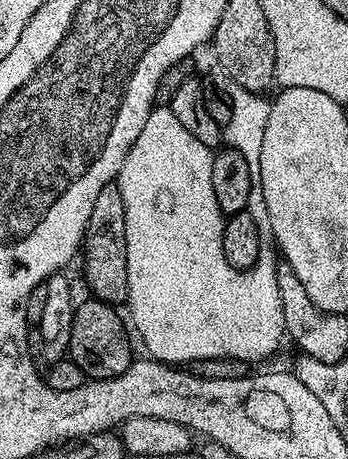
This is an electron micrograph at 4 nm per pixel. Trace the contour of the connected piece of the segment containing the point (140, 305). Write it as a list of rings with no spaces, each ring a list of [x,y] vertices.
[[[155,107],[155,108],[153,108],[153,109],[151,109],[151,110],[150,110],[150,114],[149,114],[149,115],[148,115],[148,123],[144,123],[144,131],[140,131],[140,139],[136,139],[136,143],[132,143],[132,147],[131,147],[131,148],[130,148],[130,150],[129,150],[129,151],[128,151],[128,155],[127,155],[127,156],[126,156],[126,158],[125,158],[125,159],[124,159],[124,163],[123,163],[123,164],[122,164],[122,166],[121,166],[121,167],[120,167],[120,171],[119,171],[119,172],[118,172],[118,175],[117,175],[117,178],[116,178],[116,184],[118,184],[118,186],[119,186],[119,187],[120,187],[120,195],[124,195],[124,219],[125,219],[125,220],[126,220],[126,250],[127,250],[127,251],[128,251],[128,295],[127,295],[127,296],[126,296],[126,301],[127,301],[127,302],[128,302],[128,306],[129,306],[129,305],[130,305],[130,317],[131,317],[131,318],[130,318],[130,317],[129,317],[129,320],[130,320],[130,321],[131,321],[131,322],[132,322],[132,325],[133,325],[133,321],[132,321],[132,320],[134,320],[134,325],[135,325],[135,327],[136,327],[136,328],[138,328],[138,333],[139,333],[139,335],[140,335],[140,336],[142,336],[142,341],[143,341],[143,343],[144,343],[144,344],[146,344],[146,349],[147,349],[147,351],[148,351],[148,352],[150,352],[150,353],[147,353],[147,354],[149,354],[149,356],[150,356],[150,357],[151,357],[151,358],[153,358],[153,360],[155,360],[155,361],[160,361],[160,362],[163,362],[163,363],[169,363],[169,364],[171,364],[171,365],[173,365],[173,366],[175,366],[175,367],[182,367],[182,366],[185,366],[185,365],[186,365],[186,364],[187,364],[187,363],[189,363],[189,362],[191,362],[191,361],[194,361],[194,360],[204,360],[204,359],[220,359],[220,358],[221,358],[221,357],[231,357],[231,358],[232,358],[232,359],[238,359],[238,360],[242,360],[242,361],[245,361],[245,362],[247,362],[247,363],[253,363],[253,361],[262,361],[262,360],[264,360],[264,359],[265,359],[265,357],[270,357],[270,356],[272,356],[272,355],[273,355],[273,353],[274,353],[274,352],[276,352],[276,351],[277,351],[277,349],[278,349],[278,344],[280,344],[280,343],[281,343],[281,341],[284,341],[284,338],[285,338],[285,337],[286,337],[286,328],[285,328],[285,327],[284,327],[284,310],[283,310],[283,308],[281,308],[281,307],[280,307],[280,287],[276,287],[276,279],[277,279],[277,278],[278,278],[278,271],[277,271],[277,268],[276,268],[276,265],[275,265],[275,262],[273,262],[273,263],[272,263],[272,262],[270,262],[270,261],[266,261],[266,260],[263,260],[263,261],[262,261],[262,262],[261,262],[261,263],[259,263],[259,264],[257,264],[257,265],[254,265],[254,266],[252,266],[252,267],[251,267],[251,269],[248,269],[248,270],[245,270],[245,271],[243,271],[243,270],[240,270],[240,269],[233,269],[233,267],[232,267],[232,266],[231,266],[231,265],[230,265],[230,264],[229,264],[229,263],[228,263],[228,259],[227,259],[227,258],[226,258],[226,256],[225,256],[225,255],[224,255],[224,227],[225,227],[225,226],[226,226],[226,217],[225,217],[225,216],[224,216],[224,214],[222,214],[222,212],[221,212],[221,211],[220,211],[220,203],[219,203],[219,202],[218,202],[218,200],[217,200],[217,199],[216,199],[216,191],[215,191],[215,190],[214,190],[214,188],[213,188],[213,187],[212,187],[212,163],[213,163],[213,162],[214,162],[214,153],[213,153],[213,152],[212,152],[212,150],[211,150],[211,149],[209,149],[209,148],[208,148],[208,147],[204,147],[204,143],[200,143],[200,139],[195,139],[195,138],[194,138],[194,136],[193,136],[193,135],[191,135],[191,133],[190,133],[190,132],[189,132],[189,131],[188,131],[188,130],[187,130],[187,129],[185,129],[185,128],[184,128],[184,126],[182,126],[182,124],[180,124],[180,119],[176,119],[176,115],[172,115],[172,111],[171,111],[171,110],[170,110],[170,109],[169,109],[169,108],[168,108],[168,107]]]

